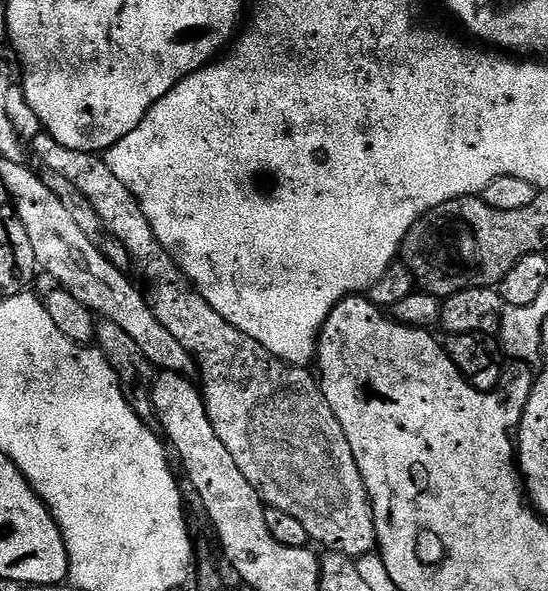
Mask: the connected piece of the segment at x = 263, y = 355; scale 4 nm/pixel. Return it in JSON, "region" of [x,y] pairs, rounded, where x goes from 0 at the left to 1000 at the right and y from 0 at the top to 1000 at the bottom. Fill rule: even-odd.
{"region":[[[77,223],[58,240],[58,254],[69,259],[69,274],[78,281],[106,286],[124,305],[139,311],[146,325],[166,340],[182,365],[195,394],[237,428],[239,445],[266,469],[274,482],[270,509],[281,533],[336,589],[369,624],[365,645],[369,672],[376,675],[380,711],[387,711],[387,724],[394,724],[394,738],[401,738],[401,751],[416,758],[423,778],[431,778],[431,792],[445,799],[445,812],[467,826],[487,858],[526,866],[526,873],[540,873],[547,887],[562,900],[568,919],[595,924],[597,932],[611,931],[642,946],[655,946],[668,937],[684,936],[690,909],[682,892],[682,863],[675,856],[675,834],[668,831],[664,812],[657,805],[657,792],[650,785],[650,772],[642,772],[642,751],[635,751],[635,738],[628,738],[628,724],[620,711],[613,711],[613,697],[599,684],[582,641],[564,624],[549,619],[529,619],[518,609],[496,602],[489,589],[467,582],[460,569],[445,569],[438,555],[423,555],[372,501],[354,489],[345,470],[318,445],[318,437],[285,406],[285,393],[277,393],[277,379],[270,379],[270,365],[255,352],[245,328],[212,305],[204,284],[197,284],[192,266],[161,257],[139,257],[131,250],[117,250],[91,227]]]}

